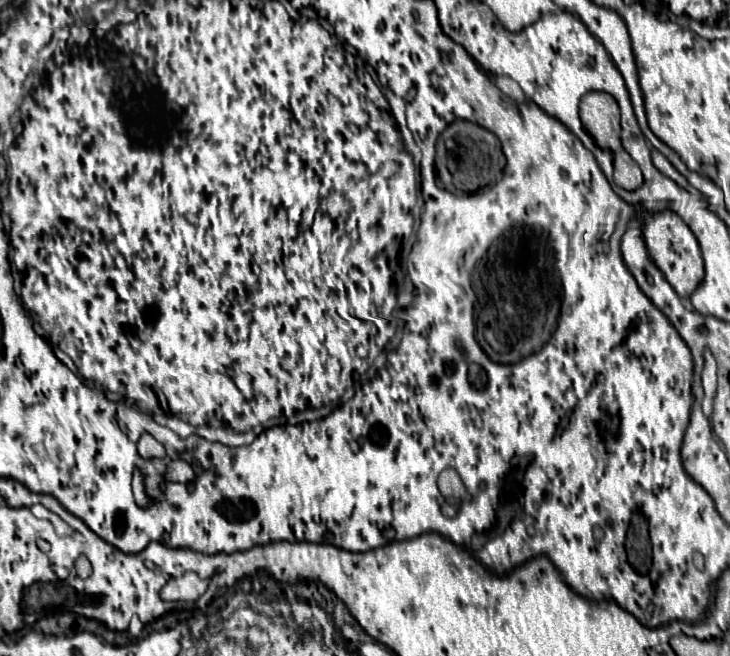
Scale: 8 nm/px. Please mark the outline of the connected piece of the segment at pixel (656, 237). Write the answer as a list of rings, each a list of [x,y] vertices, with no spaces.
[[[672,211],[656,213],[654,223],[656,223],[656,231],[642,231],[644,241],[648,245],[648,253],[652,261],[658,265],[658,269],[664,273],[668,283],[674,287],[674,291],[680,297],[690,297],[704,277],[704,265],[702,265],[698,241],[694,233],[688,229],[688,225]]]

